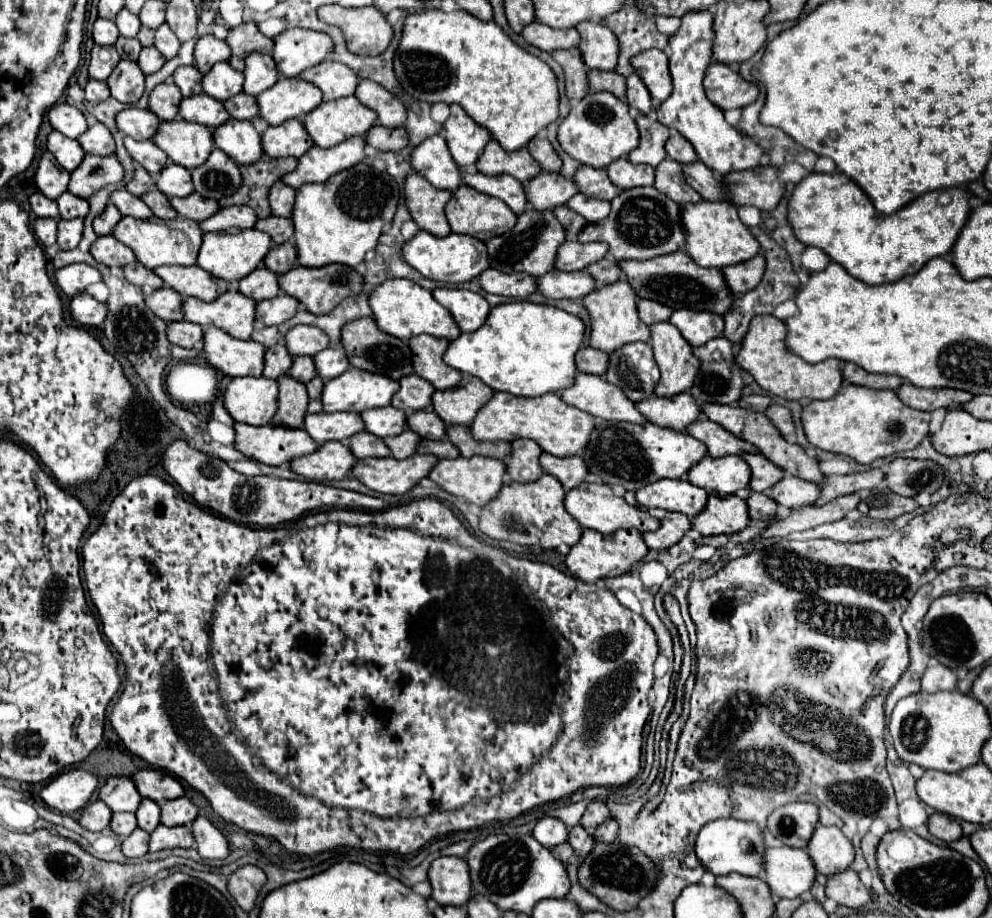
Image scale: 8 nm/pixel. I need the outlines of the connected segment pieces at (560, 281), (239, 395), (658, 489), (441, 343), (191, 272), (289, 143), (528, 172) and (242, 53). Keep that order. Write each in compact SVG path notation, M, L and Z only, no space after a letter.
M552 270L550 274L544 274L538 278L538 290L546 298L572 298L580 300L592 290L596 290L598 284L594 284L594 278L582 272L560 272Z
M234 378L228 384L224 406L236 422L268 424L278 412L278 382L270 378Z
M664 478L654 484L648 484L636 492L636 500L644 508L664 508L670 512L682 512L696 516L706 508L708 492L698 488L684 478Z
M426 334L410 340L410 348L414 350L414 370L420 378L432 382L436 390L454 388L462 380L460 370L448 366L442 360L448 344L450 342L446 338L434 338Z
M158 266L154 272L182 296L194 296L204 302L212 302L228 290L226 280L214 278L200 266Z
M298 118L286 120L278 126L270 126L262 136L264 136L264 154L272 158L282 158L282 156L300 158L314 146L314 140L304 130L302 120Z
M490 140L486 144L482 156L476 162L476 168L478 172L488 176L510 174L520 182L530 182L532 178L536 178L538 172L542 172L542 166L532 158L528 148L520 148L508 154L496 140Z
M246 22L236 28L230 28L226 36L228 46L232 48L232 58L228 60L234 70L244 70L244 60L250 52L260 52L260 54L270 54L274 40L264 36L258 30L256 22Z

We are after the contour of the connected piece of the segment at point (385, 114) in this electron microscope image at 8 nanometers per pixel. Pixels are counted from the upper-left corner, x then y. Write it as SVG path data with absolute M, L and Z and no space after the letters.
M362 80L354 94L364 106L372 108L378 114L378 122L388 128L404 126L406 122L406 106L400 98L392 96L384 86L372 80Z

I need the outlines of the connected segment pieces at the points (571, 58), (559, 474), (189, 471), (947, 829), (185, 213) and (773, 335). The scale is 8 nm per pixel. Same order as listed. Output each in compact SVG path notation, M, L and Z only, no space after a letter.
M578 48L554 50L552 56L564 68L568 98L570 100L582 100L590 92L590 84L588 84L588 68L582 60L580 50Z
M544 452L542 458L540 458L540 464L548 474L556 476L566 490L572 490L572 488L580 486L586 480L586 476L590 474L582 456L558 458L558 456L552 456L552 454Z
M176 440L164 452L164 468L166 472L180 484L180 488L190 494L200 506L212 508L216 514L226 516L228 520L242 524L256 524L262 528L278 526L288 520L300 518L308 510L316 508L368 508L368 510L384 510L386 502L382 498L358 494L352 490L342 490L318 482L304 480L284 480L272 476L244 476L230 468L228 462L204 454L186 440Z
M938 812L928 816L928 832L944 842L954 842L962 836L960 824L948 814L938 814Z
M196 192L186 198L170 198L170 204L182 218L188 218L194 222L204 222L206 218L220 212L220 204L216 200L202 198Z
M772 314L766 316L758 316L750 322L750 330L742 342L742 348L738 352L738 364L750 372L754 376L754 380L768 390L770 394L788 398L788 400L826 400L826 398L834 398L844 382L842 378L842 360L838 358L830 358L826 362L818 362L818 364L808 364L802 362L800 356L792 354L786 346L786 336L788 330L784 326L782 320L778 320Z

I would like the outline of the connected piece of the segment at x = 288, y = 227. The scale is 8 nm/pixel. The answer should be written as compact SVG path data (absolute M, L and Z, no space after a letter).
M270 216L260 220L256 226L256 230L266 232L272 236L272 242L276 244L284 244L288 240L294 238L294 222L290 218L282 218L282 216Z

